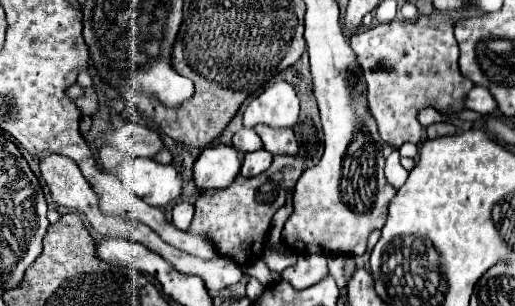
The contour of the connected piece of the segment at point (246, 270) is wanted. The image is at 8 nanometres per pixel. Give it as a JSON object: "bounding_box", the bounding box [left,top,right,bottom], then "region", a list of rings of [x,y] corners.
{"bounding_box":[242,259,281,285],"region":[[[261,259],[251,263],[251,265],[245,265],[245,267],[242,267],[242,271],[246,275],[259,279],[263,285],[271,285],[271,283],[277,283],[281,280],[281,275],[269,270]]]}

